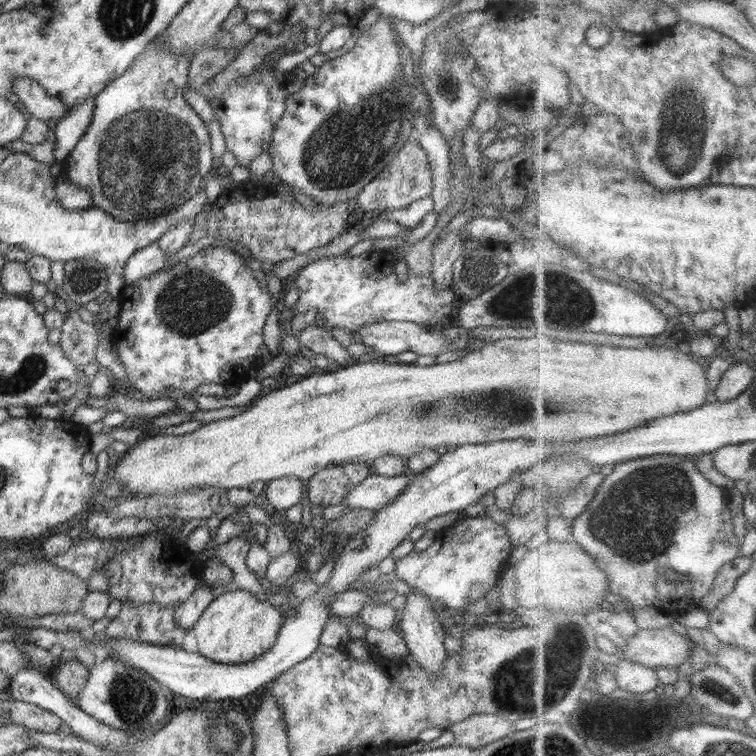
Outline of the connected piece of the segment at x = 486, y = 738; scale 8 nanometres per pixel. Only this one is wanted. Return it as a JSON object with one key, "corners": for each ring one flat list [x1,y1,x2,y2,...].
{"corners":[[475,714,449,727,454,734,453,744,471,749,496,742,519,728,520,724,494,714]]}

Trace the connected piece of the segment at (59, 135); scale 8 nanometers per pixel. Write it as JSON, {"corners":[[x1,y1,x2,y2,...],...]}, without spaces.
{"corners":[[88,97,86,101,78,103,72,112,56,124,52,136,54,142,54,156,56,163,62,163,68,154,76,147,81,137,88,130,94,112,95,97]]}

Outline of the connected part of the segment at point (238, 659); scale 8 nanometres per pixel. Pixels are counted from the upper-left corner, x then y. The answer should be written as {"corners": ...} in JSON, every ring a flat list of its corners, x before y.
{"corners":[[234,589,218,596,207,606,200,620,191,629,198,643,198,653,212,661,224,664,250,662,268,651,278,638,285,614,260,595]]}

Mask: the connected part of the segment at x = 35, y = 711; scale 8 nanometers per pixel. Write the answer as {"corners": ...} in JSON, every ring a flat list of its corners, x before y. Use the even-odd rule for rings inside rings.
{"corners":[[11,700,8,705,7,721,38,732,58,732,62,719,53,712,44,710,31,702]]}

